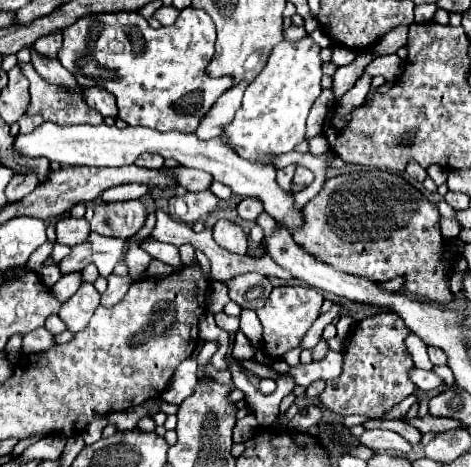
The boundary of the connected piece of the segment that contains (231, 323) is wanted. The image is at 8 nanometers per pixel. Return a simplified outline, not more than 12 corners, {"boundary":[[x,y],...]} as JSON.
{"boundary":[[224,312],[215,314],[216,324],[234,334],[239,329],[239,317]]}

